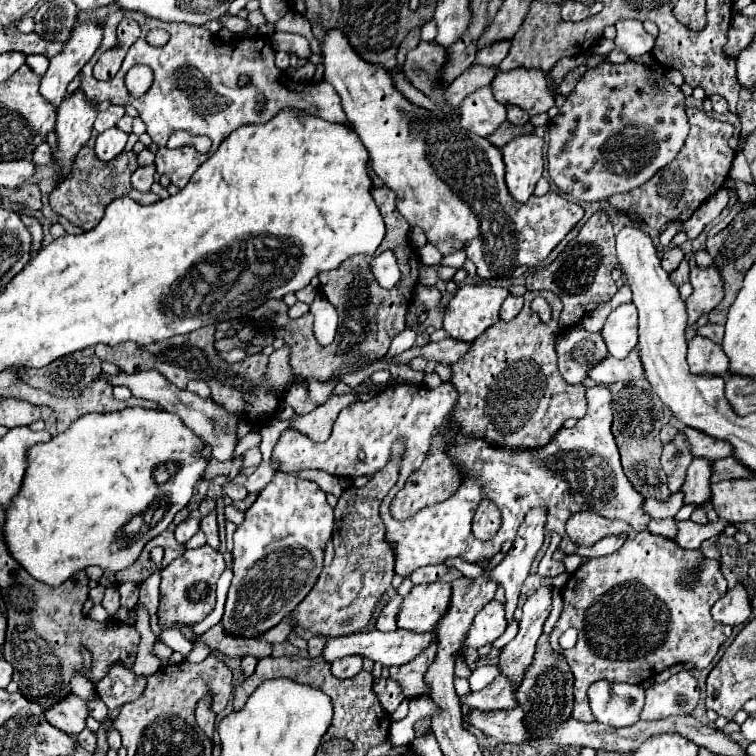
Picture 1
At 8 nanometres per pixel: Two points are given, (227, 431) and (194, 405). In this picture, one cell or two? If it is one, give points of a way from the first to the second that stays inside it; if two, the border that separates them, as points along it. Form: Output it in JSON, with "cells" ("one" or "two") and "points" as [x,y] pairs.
{"cells":"one","points":[[221,421]]}

